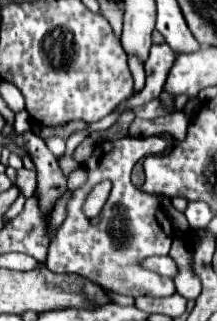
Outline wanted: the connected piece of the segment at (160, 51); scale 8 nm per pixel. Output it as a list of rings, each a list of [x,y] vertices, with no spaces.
[[[167,43],[161,45],[153,45],[149,59],[145,63],[145,73],[147,73],[147,83],[143,87],[143,91],[139,91],[137,95],[133,95],[131,99],[127,99],[127,109],[135,107],[135,105],[143,105],[155,97],[159,97],[159,93],[163,91],[165,79],[169,75],[169,69],[173,67],[175,61],[175,53],[171,51],[171,47],[167,47]]]

